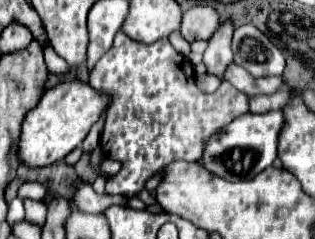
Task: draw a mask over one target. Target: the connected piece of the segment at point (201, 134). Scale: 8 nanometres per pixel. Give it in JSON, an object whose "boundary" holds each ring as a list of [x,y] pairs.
{"boundary":[[[122,31],[116,35],[110,51],[94,65],[90,73],[90,85],[108,95],[108,117],[104,131],[100,135],[100,147],[106,157],[122,163],[122,169],[114,175],[114,181],[108,181],[108,195],[124,195],[128,199],[136,197],[146,181],[166,167],[172,161],[198,161],[204,155],[204,143],[212,139],[222,127],[234,121],[238,115],[248,113],[248,95],[232,87],[228,81],[206,95],[196,87],[190,61],[180,55],[168,39],[160,39],[152,45],[142,45]]]}

